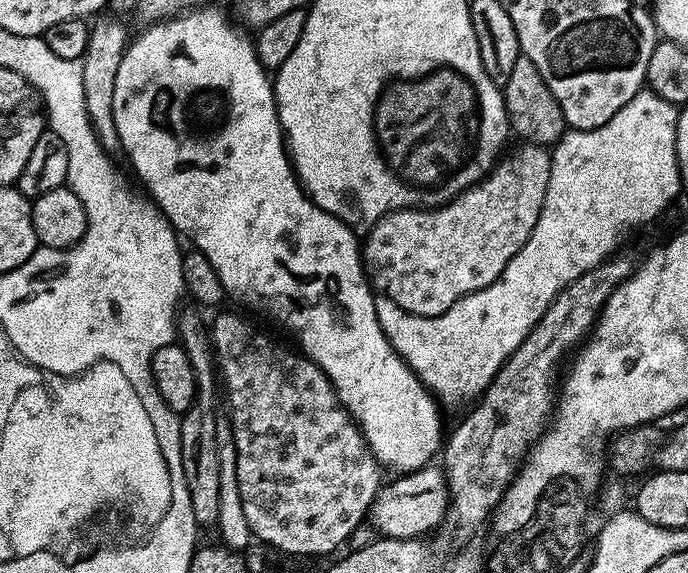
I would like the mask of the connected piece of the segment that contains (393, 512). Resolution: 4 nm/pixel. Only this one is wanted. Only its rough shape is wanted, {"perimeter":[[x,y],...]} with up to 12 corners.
{"perimeter":[[439,467],[397,475],[370,509],[381,537],[424,538],[445,523]]}

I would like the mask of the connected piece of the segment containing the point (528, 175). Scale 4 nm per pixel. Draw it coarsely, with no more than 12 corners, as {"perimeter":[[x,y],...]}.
{"perimeter":[[527,142],[441,208],[387,212],[364,275],[437,316],[530,238],[549,149]]}

